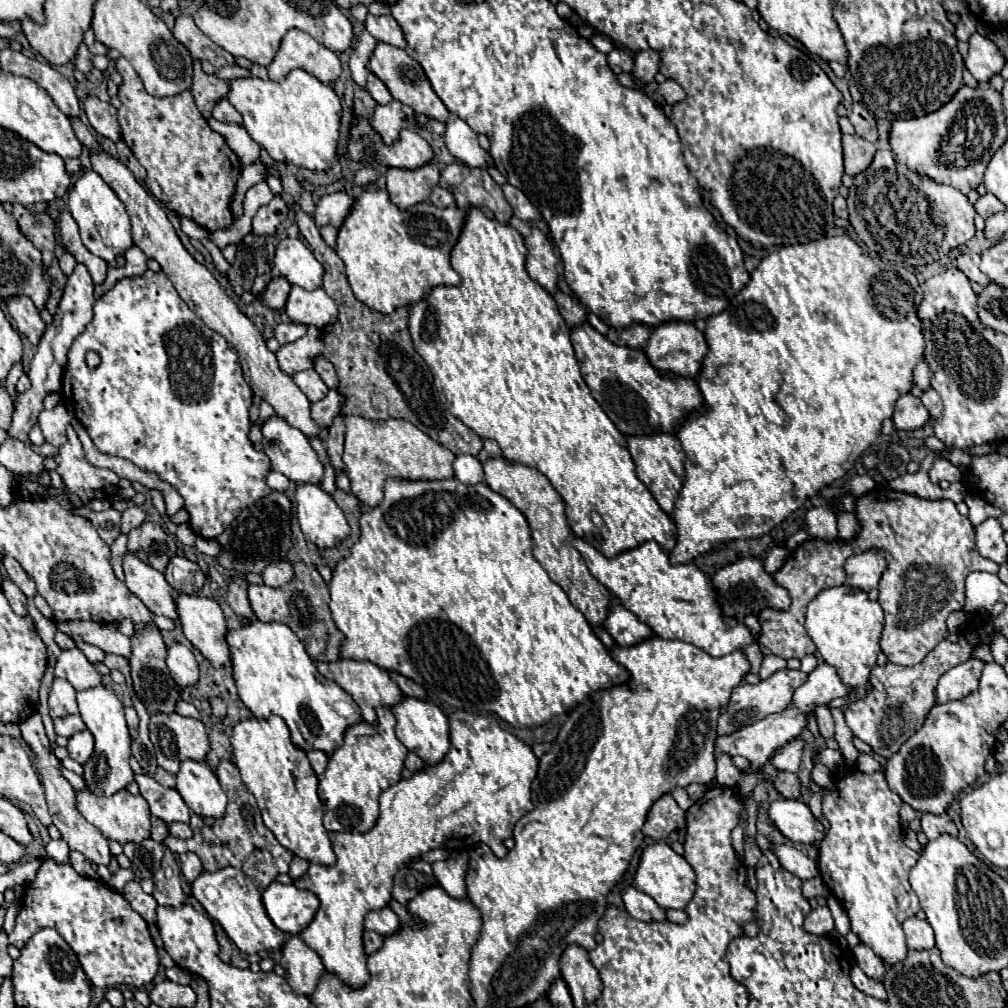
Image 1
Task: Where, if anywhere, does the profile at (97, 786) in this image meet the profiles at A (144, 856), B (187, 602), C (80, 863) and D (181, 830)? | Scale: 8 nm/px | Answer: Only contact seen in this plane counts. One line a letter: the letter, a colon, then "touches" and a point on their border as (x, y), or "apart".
A: apart
B: apart
C: apart
D: apart

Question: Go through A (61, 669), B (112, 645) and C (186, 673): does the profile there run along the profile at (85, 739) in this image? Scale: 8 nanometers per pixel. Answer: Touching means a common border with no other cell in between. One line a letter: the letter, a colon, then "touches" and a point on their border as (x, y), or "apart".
A: apart
B: apart
C: apart

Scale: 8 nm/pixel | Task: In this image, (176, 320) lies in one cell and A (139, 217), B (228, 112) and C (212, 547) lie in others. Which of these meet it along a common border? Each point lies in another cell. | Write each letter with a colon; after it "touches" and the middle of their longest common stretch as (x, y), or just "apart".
A: touches (211, 329)
B: apart
C: touches (205, 537)

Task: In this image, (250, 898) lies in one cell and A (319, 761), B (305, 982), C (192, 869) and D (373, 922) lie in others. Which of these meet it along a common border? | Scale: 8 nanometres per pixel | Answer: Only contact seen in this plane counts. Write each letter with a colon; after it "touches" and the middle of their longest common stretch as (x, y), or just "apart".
A: apart
B: touches (284, 945)
C: touches (196, 877)
D: apart

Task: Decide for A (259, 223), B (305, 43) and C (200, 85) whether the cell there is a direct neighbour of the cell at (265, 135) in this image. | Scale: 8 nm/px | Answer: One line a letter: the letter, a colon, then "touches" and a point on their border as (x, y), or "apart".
A: apart
B: touches (305, 71)
C: touches (229, 88)

